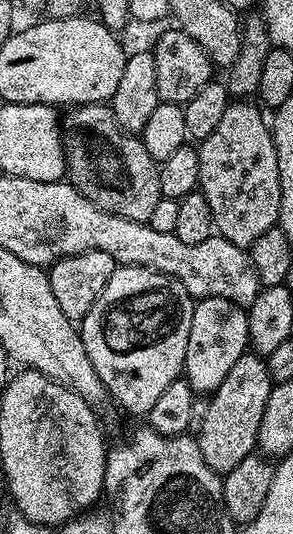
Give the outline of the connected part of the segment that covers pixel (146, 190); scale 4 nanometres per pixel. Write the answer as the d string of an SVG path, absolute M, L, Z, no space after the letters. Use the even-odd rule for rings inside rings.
M108 104L78 105L70 108L63 117L63 131L68 137L65 171L69 184L74 185L91 203L95 203L103 211L111 215L119 215L123 219L149 222L151 211L155 211L155 203L161 201L159 187L159 162L147 155L147 147L143 147L140 136L126 133L113 118L113 110Z

